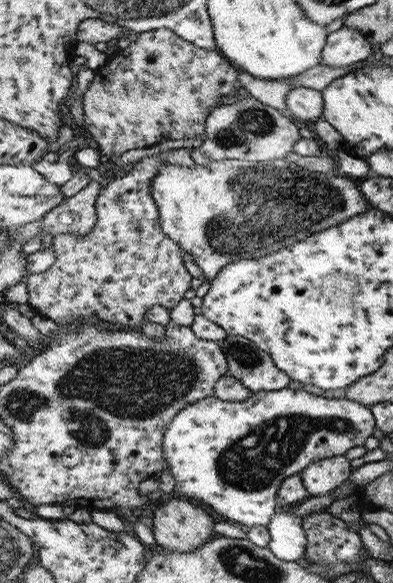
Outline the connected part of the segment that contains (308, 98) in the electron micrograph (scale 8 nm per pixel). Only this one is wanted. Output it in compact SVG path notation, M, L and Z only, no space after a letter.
M304 86L293 88L286 97L286 109L290 114L300 120L315 121L324 115L325 101L323 91L306 88Z

